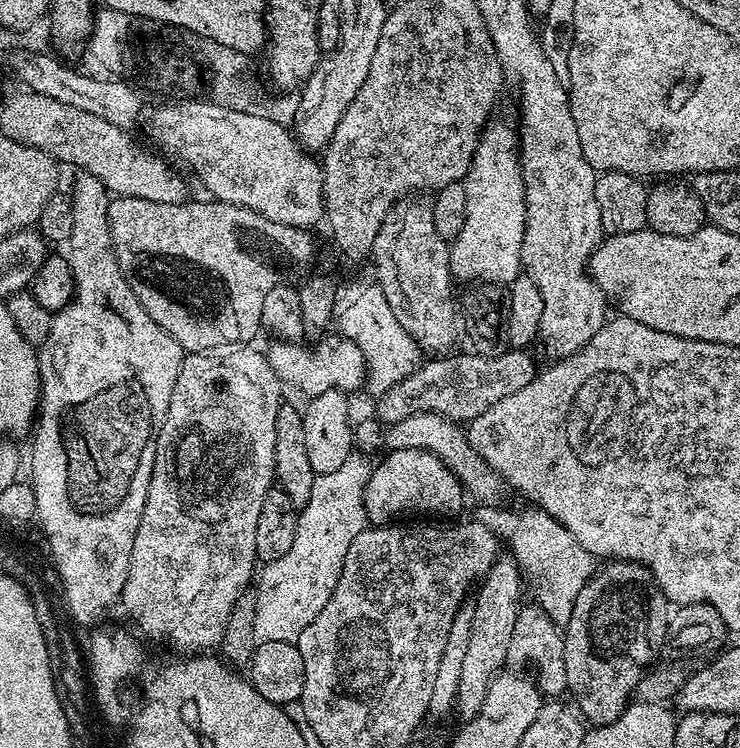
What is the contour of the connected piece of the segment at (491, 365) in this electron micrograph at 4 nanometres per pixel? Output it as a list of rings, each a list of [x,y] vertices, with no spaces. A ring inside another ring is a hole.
[[[513,348],[497,356],[444,354],[439,358],[425,359],[408,377],[403,378],[392,389],[378,396],[375,401],[377,402],[375,415],[385,425],[400,422],[402,418],[408,418],[415,412],[433,412],[453,422],[470,422],[478,418],[478,414],[486,414],[486,410],[494,406],[494,402],[502,402],[502,398],[510,398],[510,394],[518,394],[522,386],[530,386],[530,382],[538,371],[538,363],[536,364],[535,358],[530,353],[531,351],[522,348]]]

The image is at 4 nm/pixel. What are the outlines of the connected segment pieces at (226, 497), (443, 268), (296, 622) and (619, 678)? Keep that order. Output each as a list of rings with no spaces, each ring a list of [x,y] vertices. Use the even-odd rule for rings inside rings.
[[[225,346],[211,348],[208,352],[189,352],[180,363],[178,378],[174,382],[174,394],[170,394],[170,406],[166,410],[164,425],[156,443],[156,457],[150,474],[146,502],[142,518],[138,522],[138,534],[134,534],[134,550],[130,554],[128,577],[120,591],[119,603],[124,604],[125,614],[136,623],[135,631],[141,637],[149,636],[152,640],[165,640],[166,643],[173,644],[180,654],[204,654],[219,645],[234,602],[238,600],[239,595],[249,589],[258,568],[255,531],[258,530],[258,514],[262,509],[263,499],[274,488],[276,479],[274,434],[278,410],[282,403],[282,385],[274,370],[268,365],[267,355],[263,351],[255,352],[254,349],[252,346]]]
[[[405,198],[396,201],[395,206],[386,214],[382,226],[372,243],[370,261],[376,267],[375,278],[383,290],[394,317],[409,332],[410,338],[428,354],[444,354],[458,336],[458,304],[453,298],[454,277],[451,270],[451,250],[449,241],[434,230],[431,203],[419,204],[419,199]]]
[[[353,454],[338,466],[338,470],[330,470],[330,474],[317,476],[314,490],[310,490],[310,498],[299,509],[294,530],[294,542],[290,550],[277,561],[265,563],[259,569],[258,579],[254,584],[257,596],[257,610],[255,611],[254,634],[259,643],[266,642],[295,642],[318,618],[318,610],[330,602],[330,594],[334,594],[334,586],[338,586],[338,578],[342,574],[342,566],[346,562],[346,550],[350,550],[350,542],[358,534],[362,534],[368,524],[368,515],[364,509],[364,491],[366,482],[370,478],[374,467],[373,461],[367,455]]]
[[[609,559],[605,564],[608,565],[597,567],[592,577],[584,581],[582,590],[578,590],[578,598],[574,598],[570,622],[562,628],[567,691],[576,699],[574,704],[579,715],[592,726],[609,724],[622,715],[644,673],[649,671],[651,660],[663,650],[664,640],[666,644],[669,639],[670,605],[652,573],[643,564],[635,564],[632,560]]]

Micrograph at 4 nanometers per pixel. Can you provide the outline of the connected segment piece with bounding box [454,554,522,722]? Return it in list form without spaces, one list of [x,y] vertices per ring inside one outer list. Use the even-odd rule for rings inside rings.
[[[500,554],[475,589],[474,622],[470,622],[470,642],[466,645],[462,678],[458,681],[454,705],[455,711],[460,711],[461,721],[467,722],[476,717],[490,682],[506,665],[506,649],[510,647],[510,634],[514,634],[514,618],[518,618],[522,607],[520,576],[522,569],[511,555]]]

